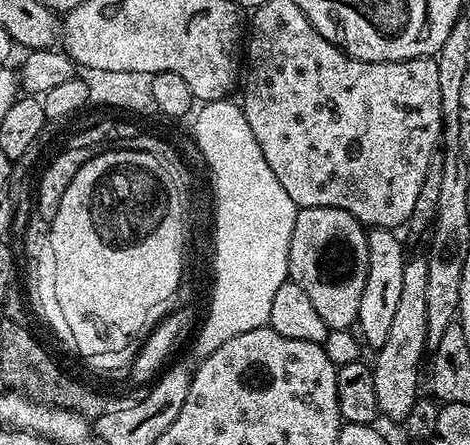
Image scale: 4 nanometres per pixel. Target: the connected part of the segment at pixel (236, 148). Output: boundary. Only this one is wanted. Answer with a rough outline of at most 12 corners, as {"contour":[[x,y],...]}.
{"contour":[[238,102],[192,121],[221,253],[197,359],[268,326],[299,207]]}

